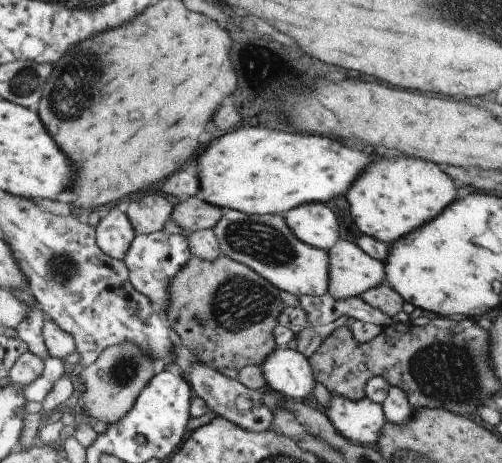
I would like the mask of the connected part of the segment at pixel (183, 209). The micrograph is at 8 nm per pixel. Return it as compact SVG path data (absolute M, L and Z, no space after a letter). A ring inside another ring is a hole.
M192 196L176 204L171 221L180 229L192 233L200 230L214 230L223 215L224 210L221 207L206 203L201 196Z

